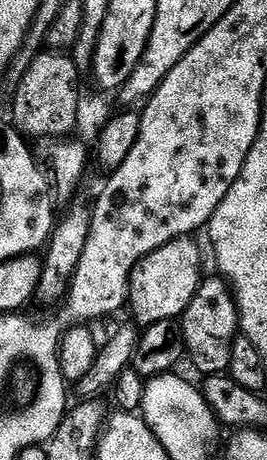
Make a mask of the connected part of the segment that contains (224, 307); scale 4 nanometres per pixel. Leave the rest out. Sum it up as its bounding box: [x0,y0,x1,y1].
[181,277,240,376]

